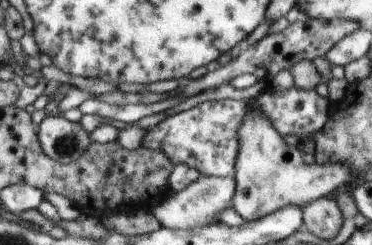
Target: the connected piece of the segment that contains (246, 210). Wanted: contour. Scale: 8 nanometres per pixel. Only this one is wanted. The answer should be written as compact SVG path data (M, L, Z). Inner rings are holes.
M246 110L246 117L238 128L239 153L234 179L234 195L230 207L244 221L257 220L290 206L303 210L305 205L334 195L337 187L348 183L351 175L342 164L305 165L295 146L287 146L283 137L258 113Z

